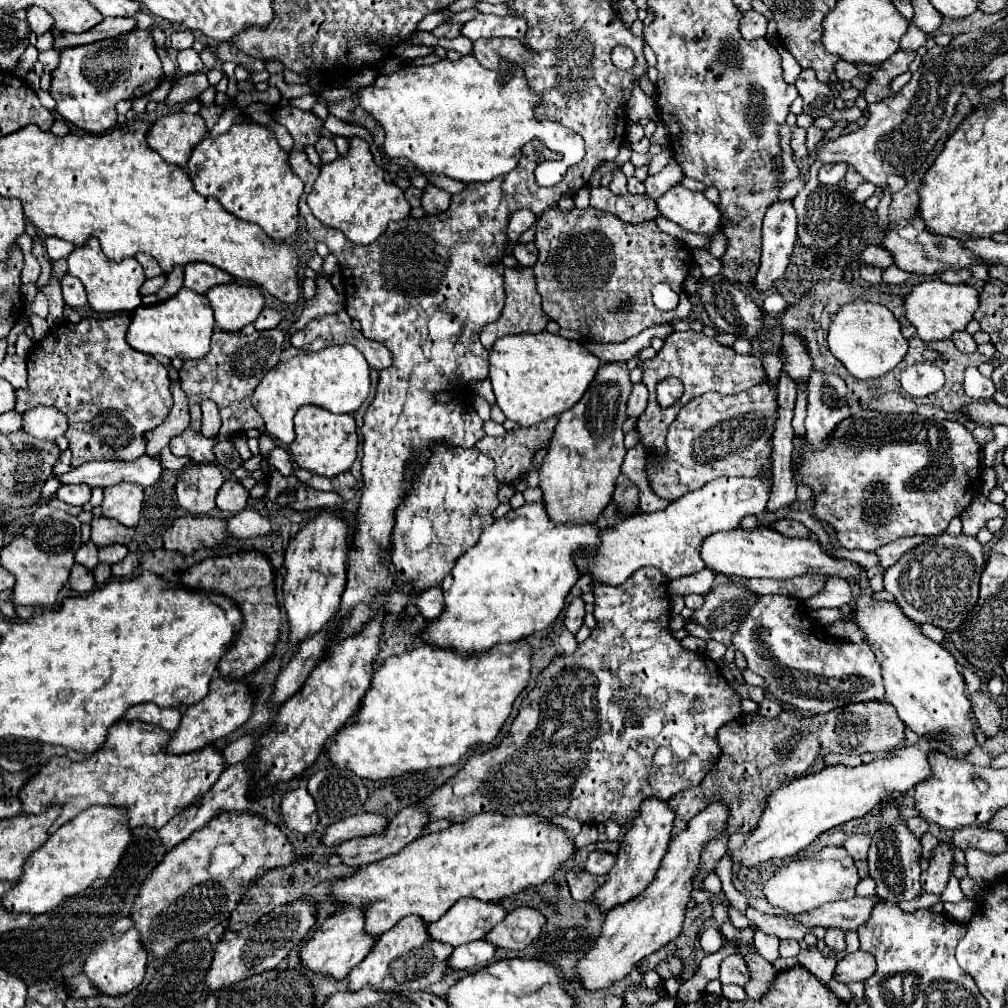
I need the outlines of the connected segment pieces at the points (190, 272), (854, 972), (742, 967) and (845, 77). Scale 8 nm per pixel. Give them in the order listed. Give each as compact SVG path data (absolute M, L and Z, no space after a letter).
M189 263L185 265L185 287L191 291L199 291L199 293L207 293L211 287L221 285L221 283L233 283L235 279L215 267L215 265L207 265L207 263Z
M865 951L845 955L835 967L835 979L843 981L843 983L865 981L873 973L875 973L875 957Z
M735 953L735 955L729 955L721 961L721 969L719 969L719 981L725 985L725 983L735 983L735 985L741 985L745 987L747 981L749 981L751 973L749 973L749 967L743 959L743 955Z
M839 60L837 62L837 67L835 67L835 73L837 73L837 78L839 81L851 81L853 77L859 75L859 70L855 69L855 66L844 60Z

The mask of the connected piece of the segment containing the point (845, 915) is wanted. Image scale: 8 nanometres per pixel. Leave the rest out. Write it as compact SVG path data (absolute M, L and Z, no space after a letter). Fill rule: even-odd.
M879 895L871 897L853 897L849 901L835 901L819 907L819 911L809 911L805 915L799 915L799 921L807 927L839 927L855 931L861 923L865 923L873 911L873 907L879 903Z

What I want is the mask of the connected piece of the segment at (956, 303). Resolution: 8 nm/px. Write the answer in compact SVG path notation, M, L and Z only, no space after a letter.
M939 279L935 281L923 281L919 283L909 297L905 299L905 313L911 325L917 329L917 335L923 341L935 341L935 339L949 339L953 331L963 331L967 323L973 319L973 313L979 307L979 291L969 283L943 283Z

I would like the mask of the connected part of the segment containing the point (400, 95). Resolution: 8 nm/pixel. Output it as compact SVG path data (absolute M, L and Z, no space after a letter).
M465 55L459 61L443 59L435 65L423 67L407 65L395 73L379 75L371 87L359 91L355 103L363 107L383 127L385 131L383 149L389 157L393 159L405 157L421 173L447 175L461 183L491 181L499 175L507 175L517 167L521 149L531 139L539 139L547 145L547 149L561 153L565 165L569 167L579 163L585 155L583 139L575 135L571 129L559 123L535 119L533 109L539 103L539 97L527 87L523 71L519 71L517 77L513 77L509 83L501 83L501 73L481 67L473 55Z

